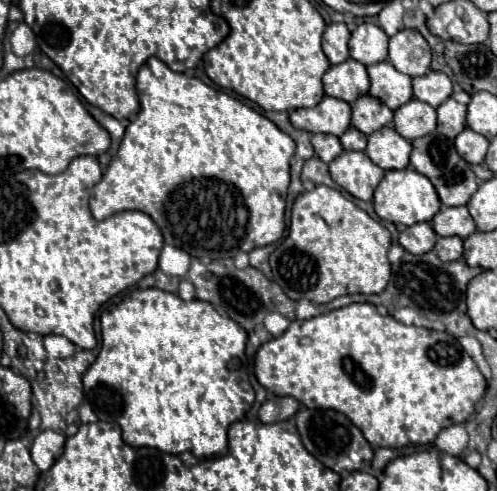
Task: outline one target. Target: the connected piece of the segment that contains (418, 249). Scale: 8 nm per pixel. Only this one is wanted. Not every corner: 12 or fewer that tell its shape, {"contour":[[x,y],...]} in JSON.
{"contour":[[419,222],[401,232],[399,244],[411,254],[425,254],[437,236]]}

